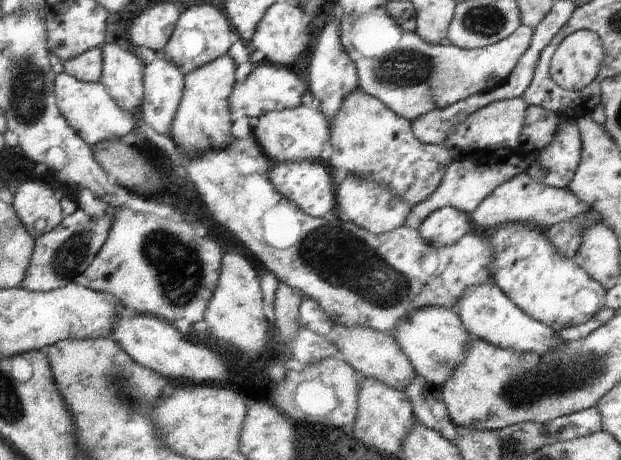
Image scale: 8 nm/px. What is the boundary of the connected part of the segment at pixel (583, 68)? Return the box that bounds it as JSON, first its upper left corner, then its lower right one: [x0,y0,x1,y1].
[551,29,605,90]

